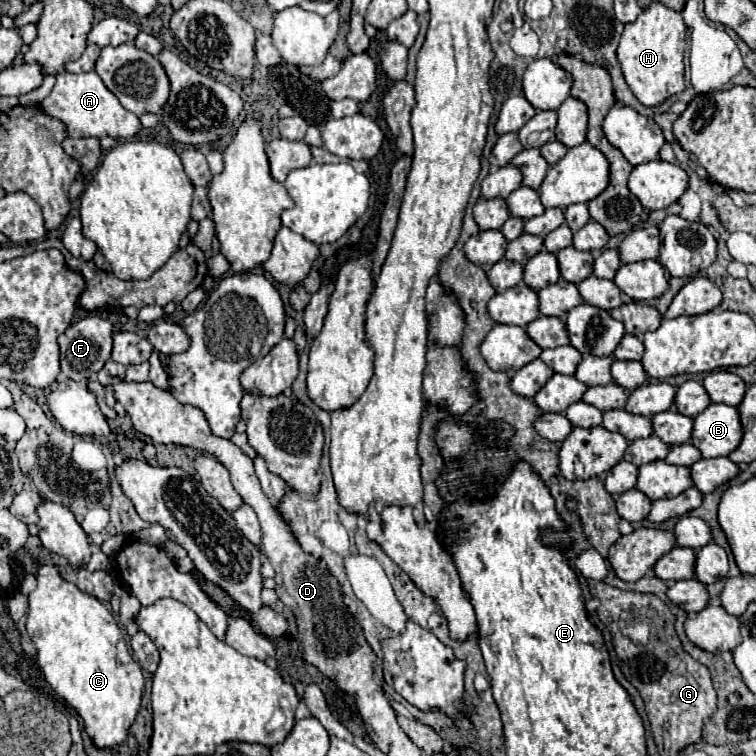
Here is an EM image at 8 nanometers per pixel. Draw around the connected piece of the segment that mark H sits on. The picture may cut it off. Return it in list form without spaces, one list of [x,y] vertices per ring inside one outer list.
[[[652,2],[642,10],[636,22],[624,26],[618,46],[618,62],[628,86],[644,106],[658,106],[668,96],[684,92],[684,50],[686,24],[682,14],[660,2]]]

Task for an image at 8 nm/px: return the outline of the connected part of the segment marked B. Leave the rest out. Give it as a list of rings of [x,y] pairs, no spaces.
[[[710,404],[694,418],[692,444],[702,452],[702,458],[730,456],[742,440],[740,414],[728,404]]]

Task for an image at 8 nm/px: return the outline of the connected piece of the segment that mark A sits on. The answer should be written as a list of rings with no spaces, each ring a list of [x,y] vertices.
[[[94,70],[84,72],[84,74],[60,72],[56,76],[56,84],[54,84],[52,92],[44,98],[40,108],[48,116],[64,122],[70,138],[90,138],[90,136],[94,136],[94,138],[104,138],[104,136],[132,138],[142,128],[138,116],[128,112],[118,102],[118,98],[104,86],[104,82],[100,80],[100,76]]]

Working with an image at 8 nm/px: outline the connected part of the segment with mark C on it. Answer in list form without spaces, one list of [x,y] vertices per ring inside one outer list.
[[[40,562],[36,578],[38,578],[38,586],[28,596],[30,610],[28,610],[26,630],[38,648],[38,666],[46,682],[50,684],[50,688],[60,698],[64,698],[68,706],[72,706],[78,712],[78,716],[82,718],[84,730],[96,748],[120,746],[128,738],[128,730],[134,724],[140,708],[140,700],[144,692],[142,668],[128,654],[128,646],[118,628],[118,622],[102,602],[80,592],[70,582],[64,582],[60,578],[58,566],[52,566],[48,562]]]

